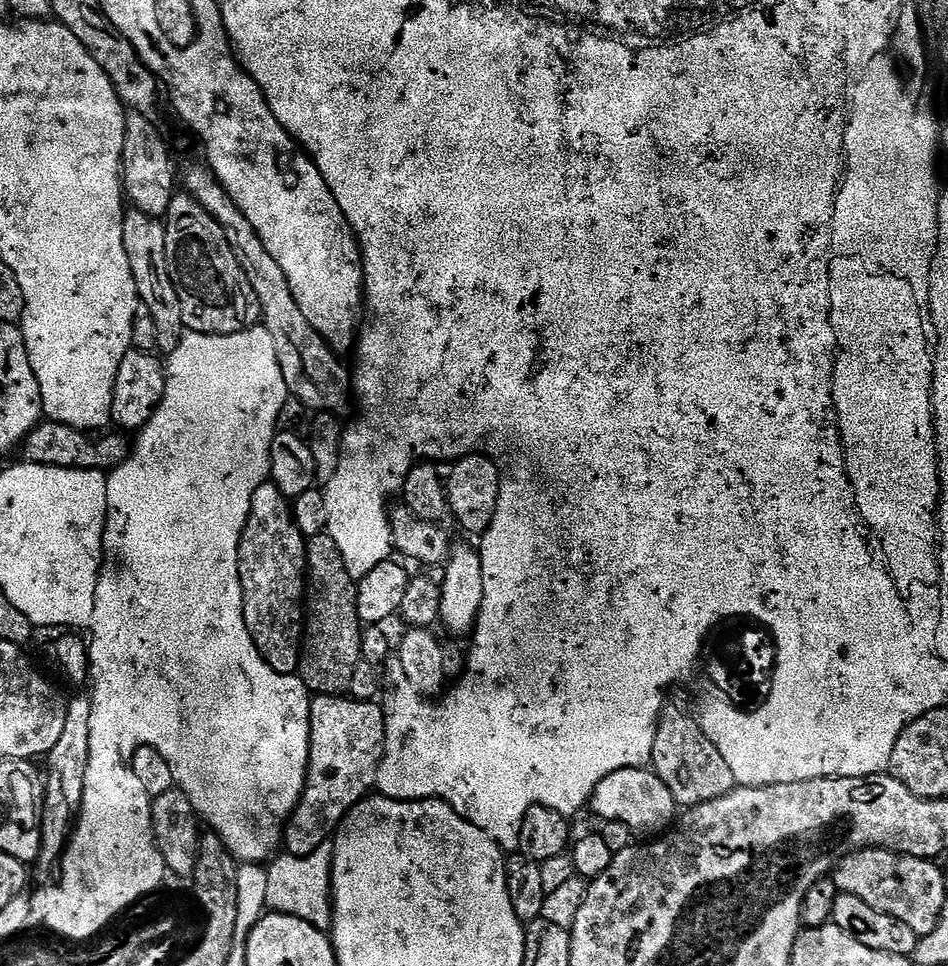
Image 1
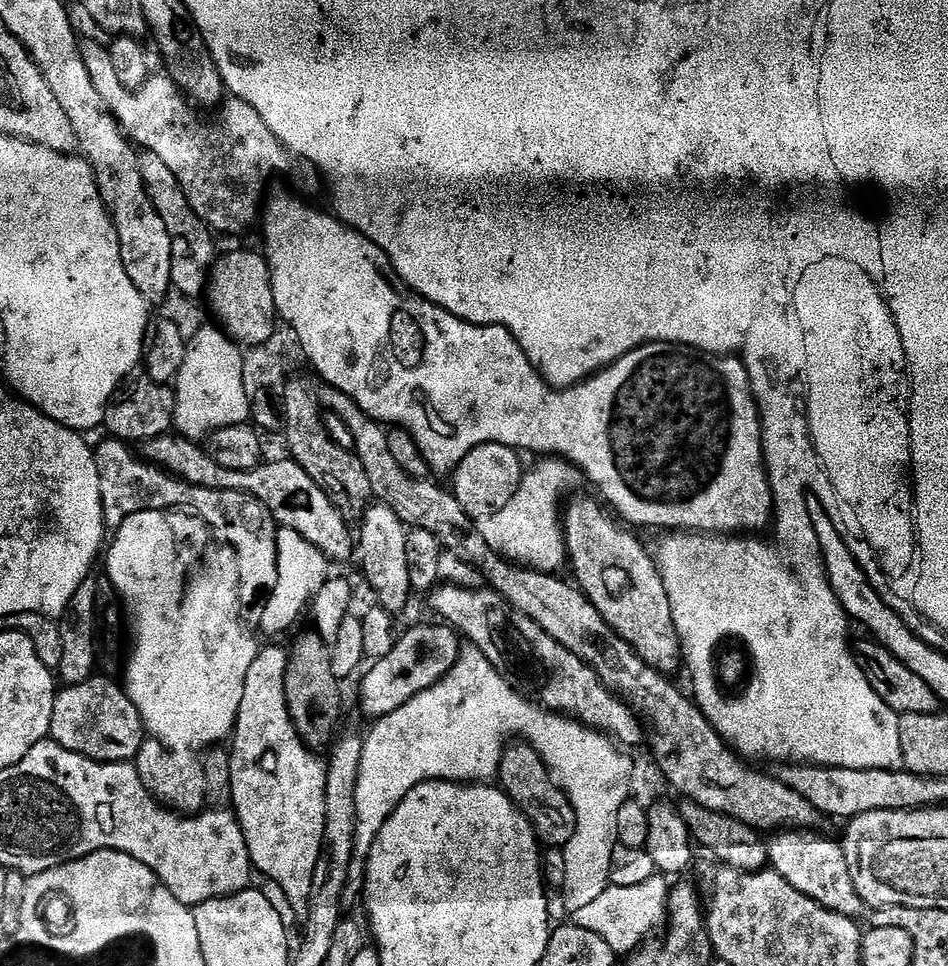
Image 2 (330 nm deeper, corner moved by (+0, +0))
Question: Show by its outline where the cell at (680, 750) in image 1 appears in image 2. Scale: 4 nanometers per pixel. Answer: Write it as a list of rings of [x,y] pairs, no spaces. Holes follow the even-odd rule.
[[[576,500],[568,509],[565,507],[562,512],[566,560],[570,568],[572,564],[572,572],[577,580],[575,583],[583,592],[584,597],[598,610],[598,614],[602,614],[606,623],[630,645],[646,666],[655,672],[673,674],[672,672],[682,668],[682,653],[678,630],[670,614],[670,602],[664,590],[660,572],[657,571],[655,561],[649,551],[647,554],[639,540],[632,533],[627,532],[630,530],[617,523],[599,503],[597,504],[590,500]]]

